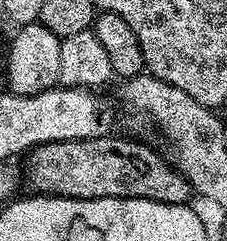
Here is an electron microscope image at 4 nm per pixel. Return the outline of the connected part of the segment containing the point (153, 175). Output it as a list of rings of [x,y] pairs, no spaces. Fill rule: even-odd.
[[[105,135],[100,138],[88,138],[88,139],[77,139],[76,141],[60,141],[59,143],[45,143],[39,147],[34,148],[33,151],[29,152],[28,160],[30,159],[30,168],[24,171],[24,179],[31,183],[33,190],[39,195],[59,195],[65,199],[103,199],[104,197],[116,197],[121,199],[144,199],[144,200],[156,200],[161,203],[168,204],[187,204],[192,197],[193,189],[189,182],[179,171],[174,168],[169,162],[168,164],[164,161],[163,157],[156,153],[152,148],[126,139],[124,137],[112,137],[113,135]]]

